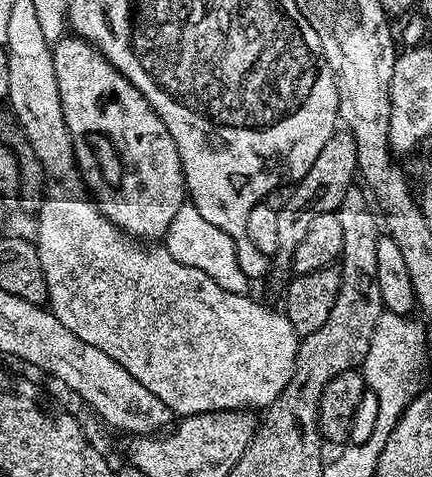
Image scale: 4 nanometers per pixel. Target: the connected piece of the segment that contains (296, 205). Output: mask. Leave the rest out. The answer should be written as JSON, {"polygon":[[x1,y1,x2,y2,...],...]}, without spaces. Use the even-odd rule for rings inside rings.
{"polygon":[[346,128,336,129,335,133,329,136,329,140,325,140,325,145,322,146,317,160,313,160,309,172,305,172,301,181,294,183,292,190,295,191,290,191,286,195,284,207,279,211,277,216,279,247,273,256,273,266,276,271,291,270,291,257,297,244,301,244,305,232,309,232,309,224,316,216,334,214,338,211,341,200,345,200,345,192,353,188,351,177,353,179,356,177,358,169,357,144,353,136]]}

